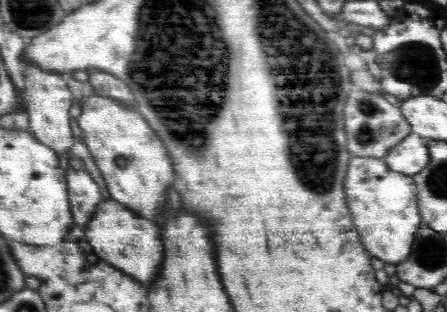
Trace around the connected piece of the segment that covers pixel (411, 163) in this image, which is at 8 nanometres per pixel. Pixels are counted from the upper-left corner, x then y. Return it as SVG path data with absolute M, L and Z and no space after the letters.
M411 132L383 158L392 171L404 175L414 175L424 169L426 163L430 162L430 139L420 137Z

